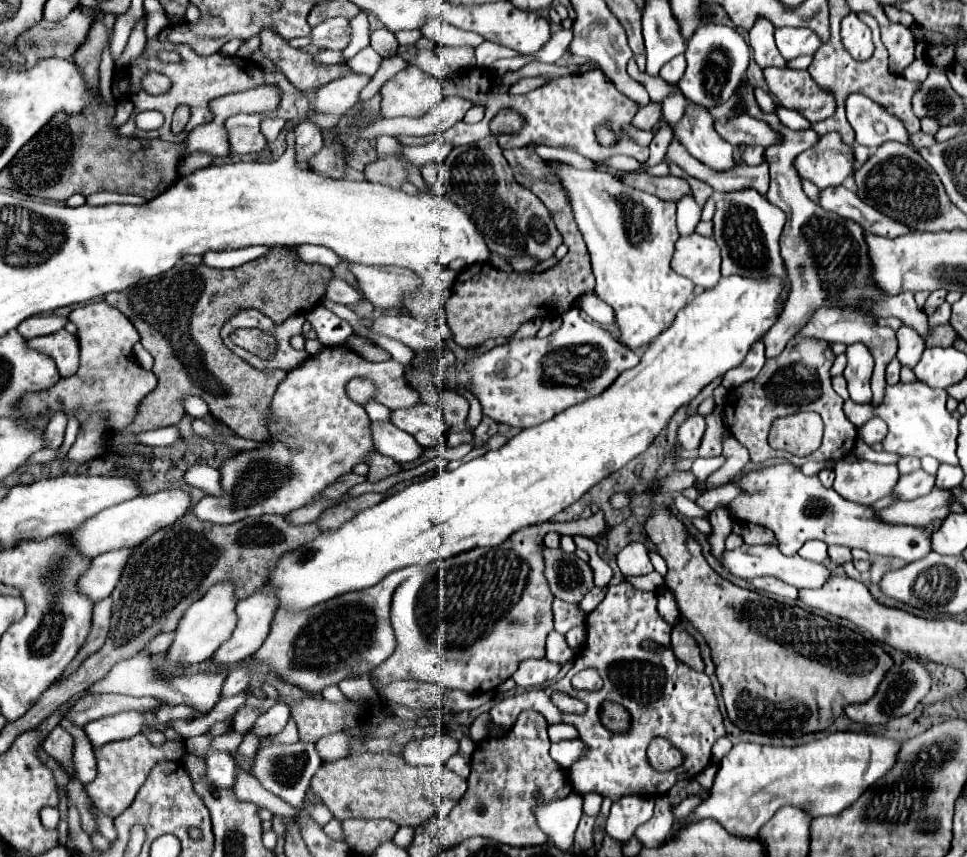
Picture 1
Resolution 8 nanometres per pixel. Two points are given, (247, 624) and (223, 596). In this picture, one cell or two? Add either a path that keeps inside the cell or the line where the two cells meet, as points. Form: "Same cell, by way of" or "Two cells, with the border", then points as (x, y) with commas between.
Two cells, with the border (211, 660), (216, 649), (230, 638), (237, 625), (235, 608), (239, 600)

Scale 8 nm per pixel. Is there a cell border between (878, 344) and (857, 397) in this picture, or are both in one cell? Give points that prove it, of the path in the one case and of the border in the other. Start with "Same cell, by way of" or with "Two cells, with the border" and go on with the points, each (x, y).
Two cells, with the border (847, 346), (854, 343), (863, 343), (867, 345), (874, 358), (875, 365), (871, 378), (873, 397), (870, 403)

